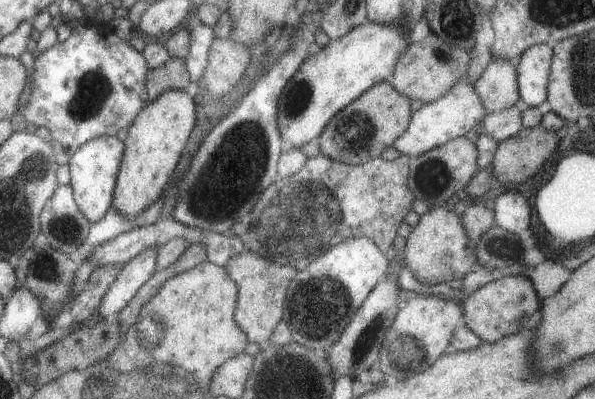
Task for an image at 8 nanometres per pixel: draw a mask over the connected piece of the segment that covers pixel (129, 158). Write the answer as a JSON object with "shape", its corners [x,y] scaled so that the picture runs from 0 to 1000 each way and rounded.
{"shape":[[[281,226],[230,283],[215,318],[190,481],[188,521],[198,536],[208,546],[229,546],[276,489],[328,323],[329,281],[326,241],[311,226]]]}

